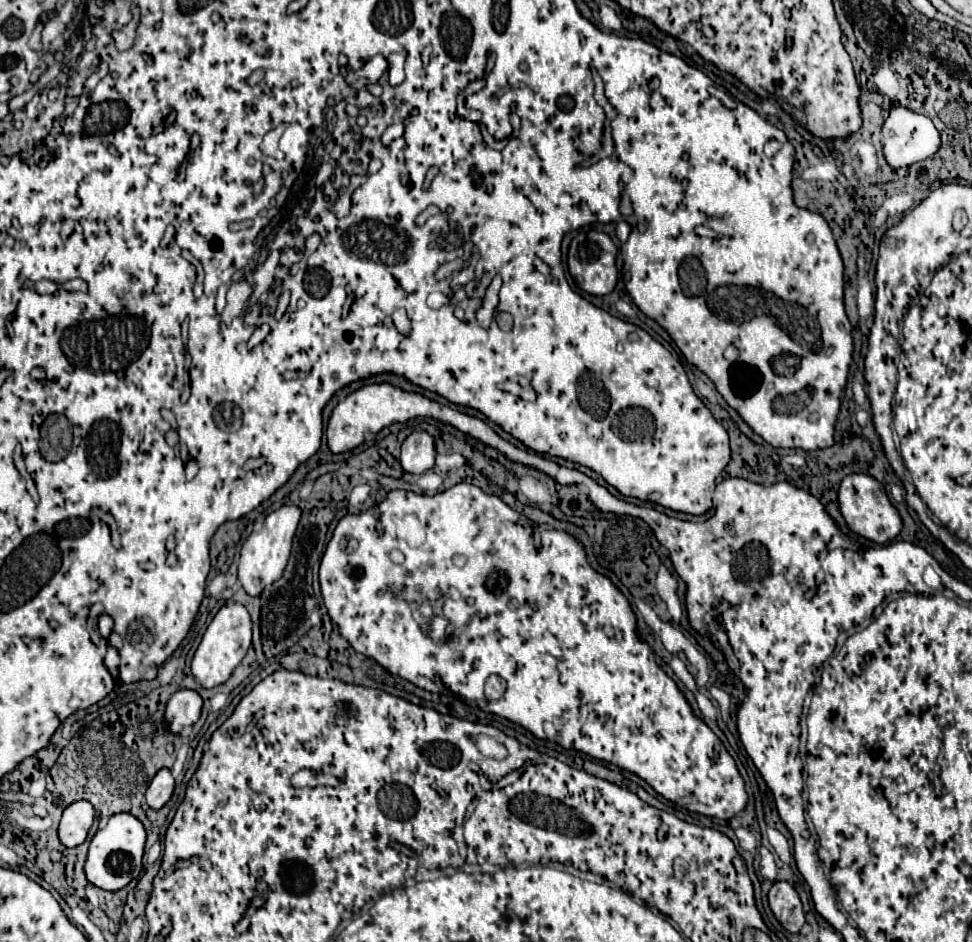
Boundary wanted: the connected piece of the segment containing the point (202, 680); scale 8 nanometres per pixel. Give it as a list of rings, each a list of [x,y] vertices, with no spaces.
[[[240,603],[224,605],[216,613],[212,623],[208,625],[208,629],[202,637],[202,643],[196,649],[196,655],[192,659],[192,675],[204,689],[212,689],[212,687],[226,683],[230,679],[232,671],[240,665],[240,661],[248,653],[250,645],[252,645],[252,621],[250,621],[246,607]]]

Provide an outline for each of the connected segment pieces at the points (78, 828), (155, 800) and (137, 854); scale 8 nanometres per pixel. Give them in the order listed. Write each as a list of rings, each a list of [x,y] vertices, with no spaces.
[[[76,801],[68,805],[60,819],[60,841],[64,847],[78,847],[86,841],[88,831],[92,827],[94,819],[94,807],[88,801]]]
[[[162,769],[156,773],[156,777],[152,779],[148,791],[146,791],[146,803],[150,809],[162,809],[170,797],[174,793],[174,777],[170,775],[168,769]]]
[[[128,813],[112,815],[108,819],[106,827],[98,829],[98,833],[90,841],[88,859],[86,859],[86,867],[84,867],[86,879],[104,891],[118,891],[118,889],[126,887],[132,879],[136,879],[142,873],[144,841],[146,841],[146,831],[136,817],[132,817]]]

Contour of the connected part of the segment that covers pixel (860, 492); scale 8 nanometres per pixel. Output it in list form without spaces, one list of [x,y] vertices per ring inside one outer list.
[[[852,473],[852,475],[844,477],[840,483],[840,489],[838,489],[838,507],[840,507],[840,513],[842,513],[848,529],[874,543],[880,543],[880,545],[890,543],[902,529],[902,519],[900,519],[898,511],[892,507],[884,487],[870,475]]]

